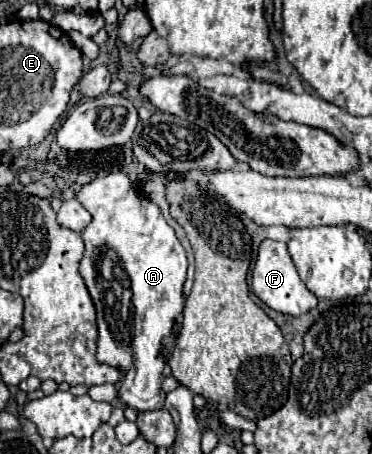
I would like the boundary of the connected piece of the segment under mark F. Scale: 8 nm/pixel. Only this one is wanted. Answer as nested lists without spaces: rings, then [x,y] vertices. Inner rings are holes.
[[[265,238],[259,244],[255,268],[251,274],[251,290],[269,308],[273,308],[281,314],[287,314],[287,316],[301,316],[317,306],[317,298],[313,296],[313,292],[303,284],[303,280],[297,274],[297,268],[287,252],[287,244],[269,240],[269,238]]]

